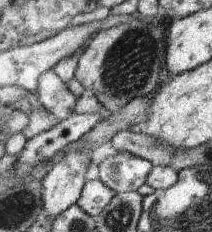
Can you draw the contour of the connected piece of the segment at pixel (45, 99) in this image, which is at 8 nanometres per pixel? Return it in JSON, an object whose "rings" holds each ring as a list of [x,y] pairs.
{"rings":[[[50,69],[37,81],[36,99],[55,118],[64,121],[74,115],[78,97],[67,89],[64,81]]]}

